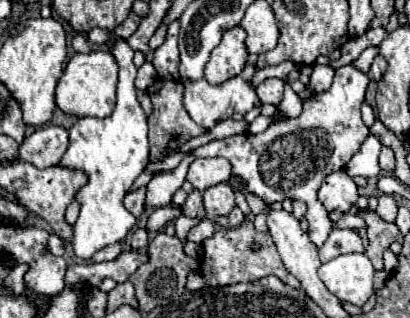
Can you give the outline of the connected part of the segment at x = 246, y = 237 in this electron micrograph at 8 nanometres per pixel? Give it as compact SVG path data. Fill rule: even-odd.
M243 222L237 228L219 228L215 232L213 238L203 242L203 258L201 258L201 276L205 280L205 286L209 288L217 288L217 286L229 286L229 284L239 284L239 282L255 282L259 278L265 276L277 276L279 280L283 280L287 286L299 288L297 278L287 272L287 268L283 266L279 252L273 244L271 234L261 234L253 228L253 222ZM257 242L261 248L259 250L251 250L251 244Z

